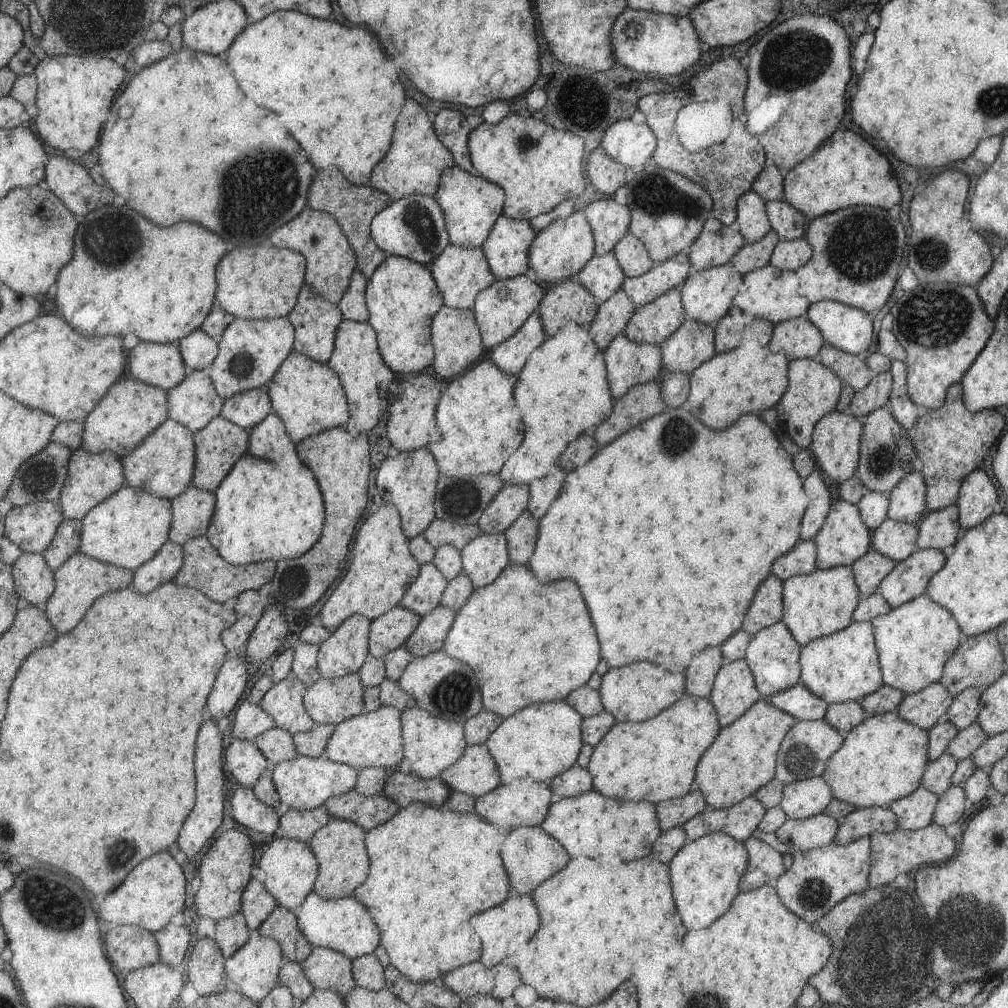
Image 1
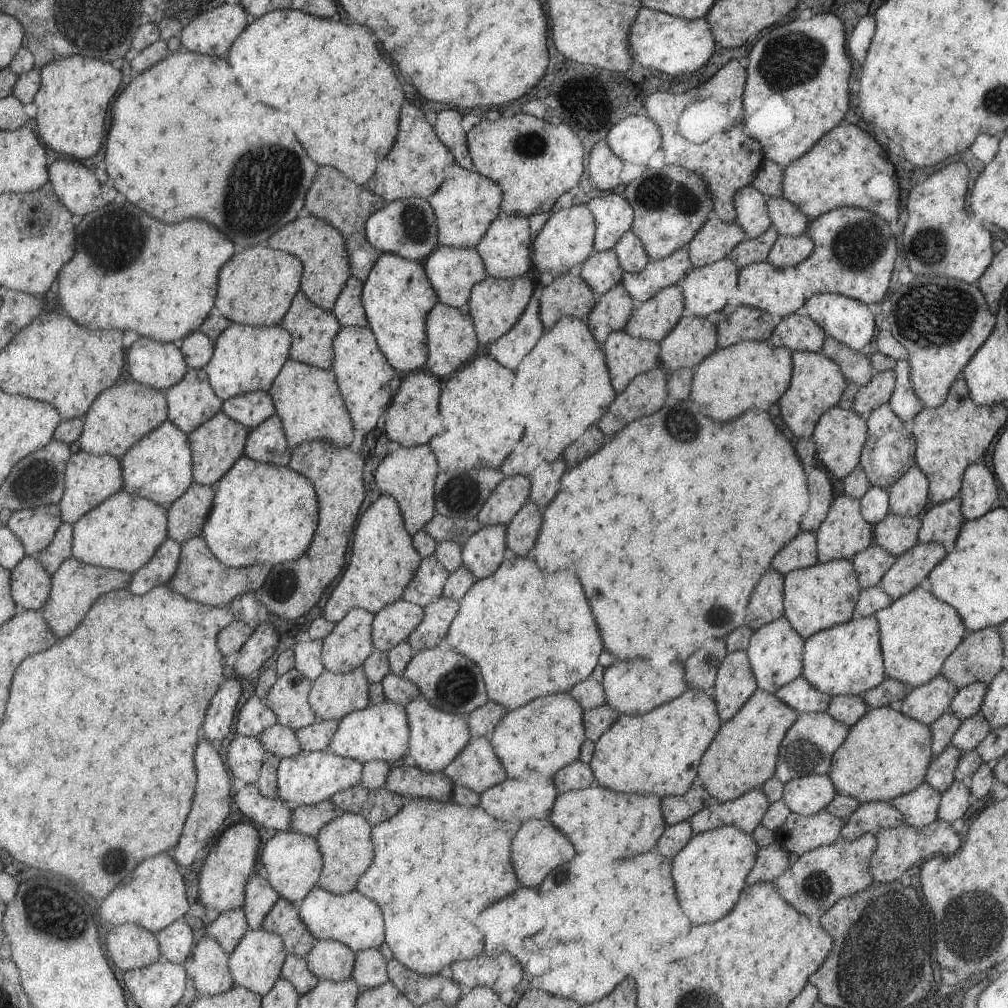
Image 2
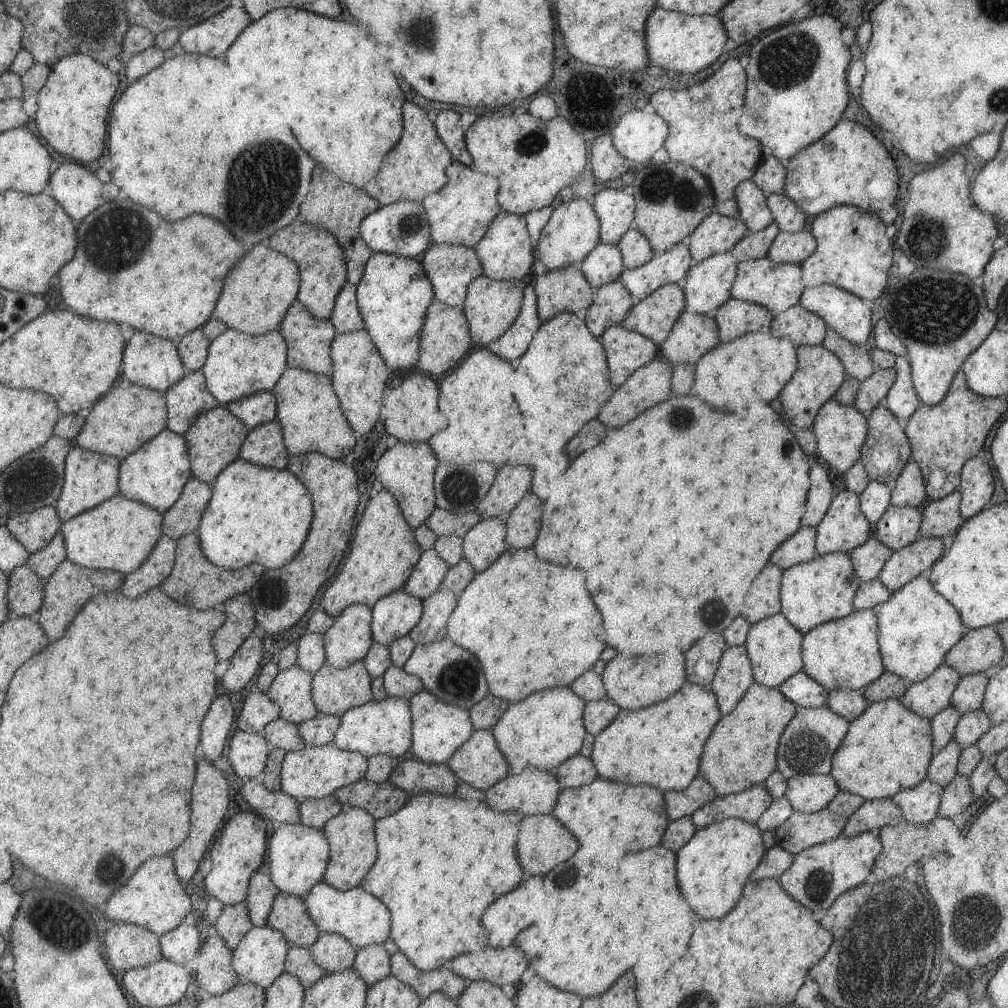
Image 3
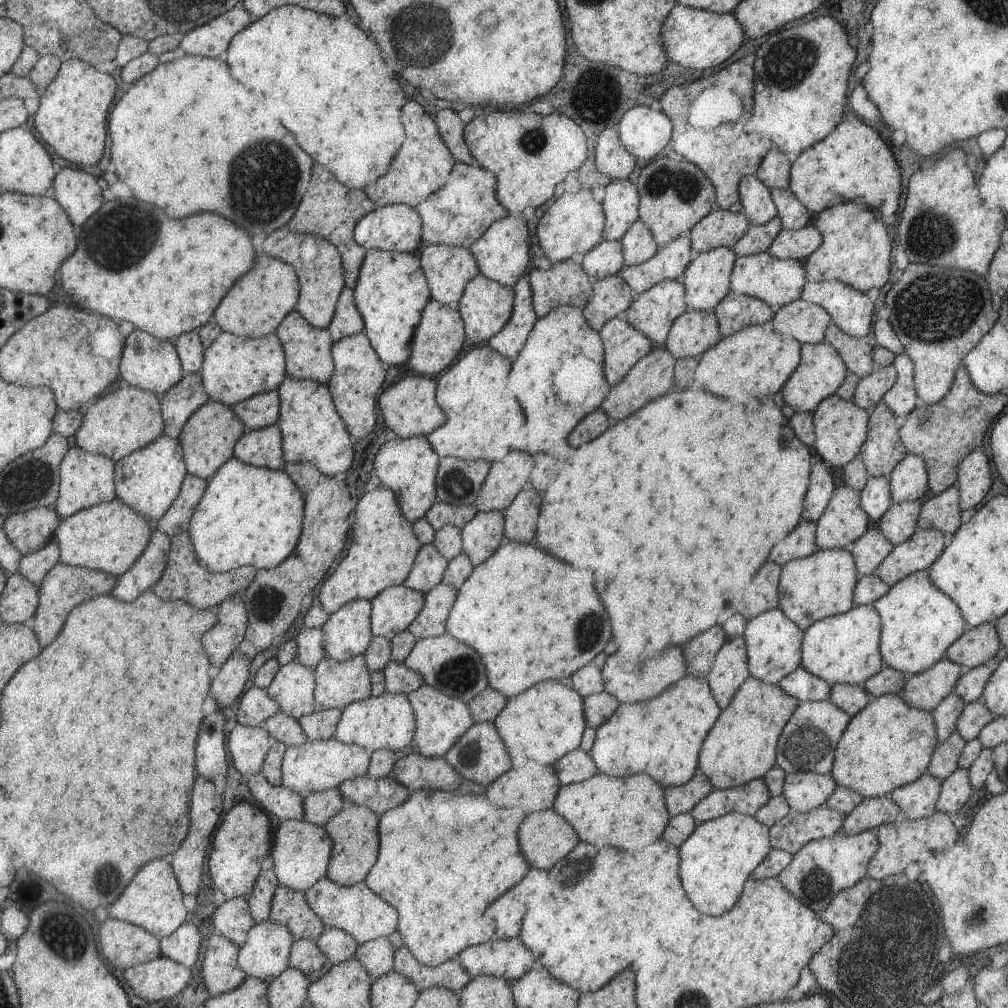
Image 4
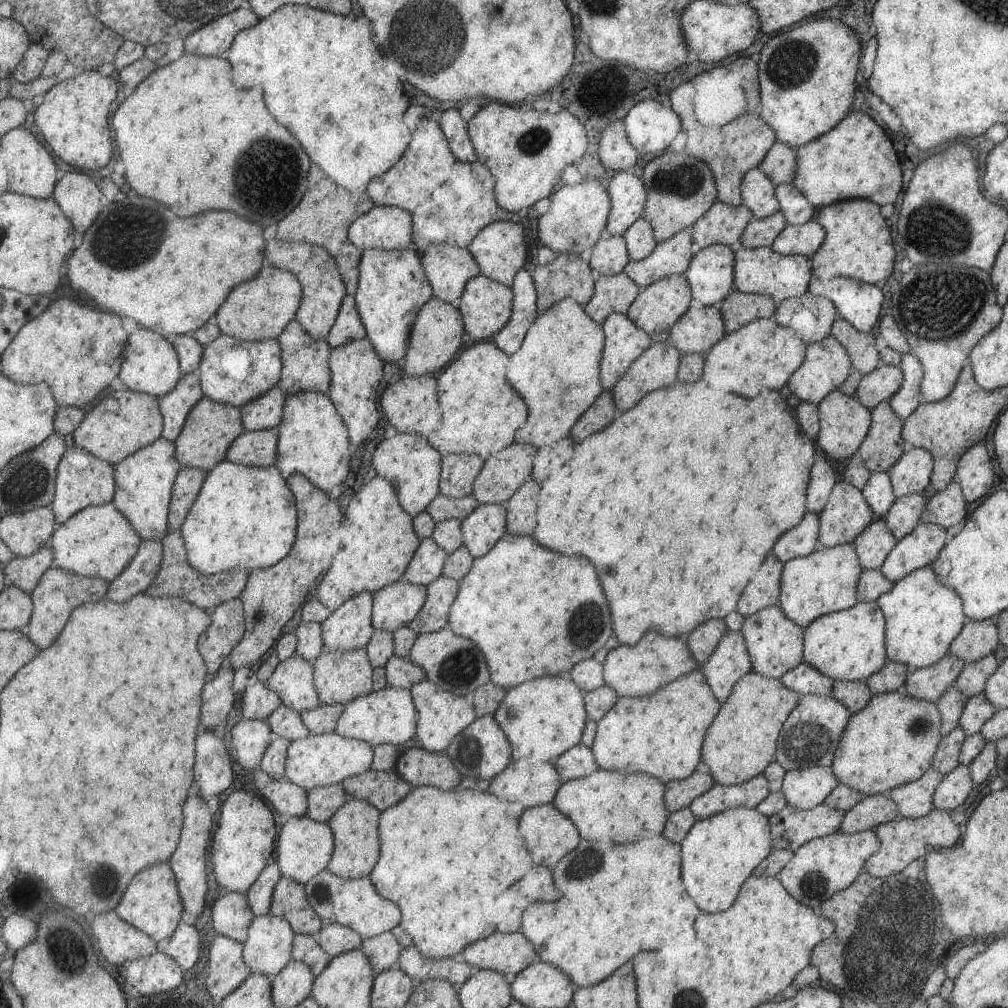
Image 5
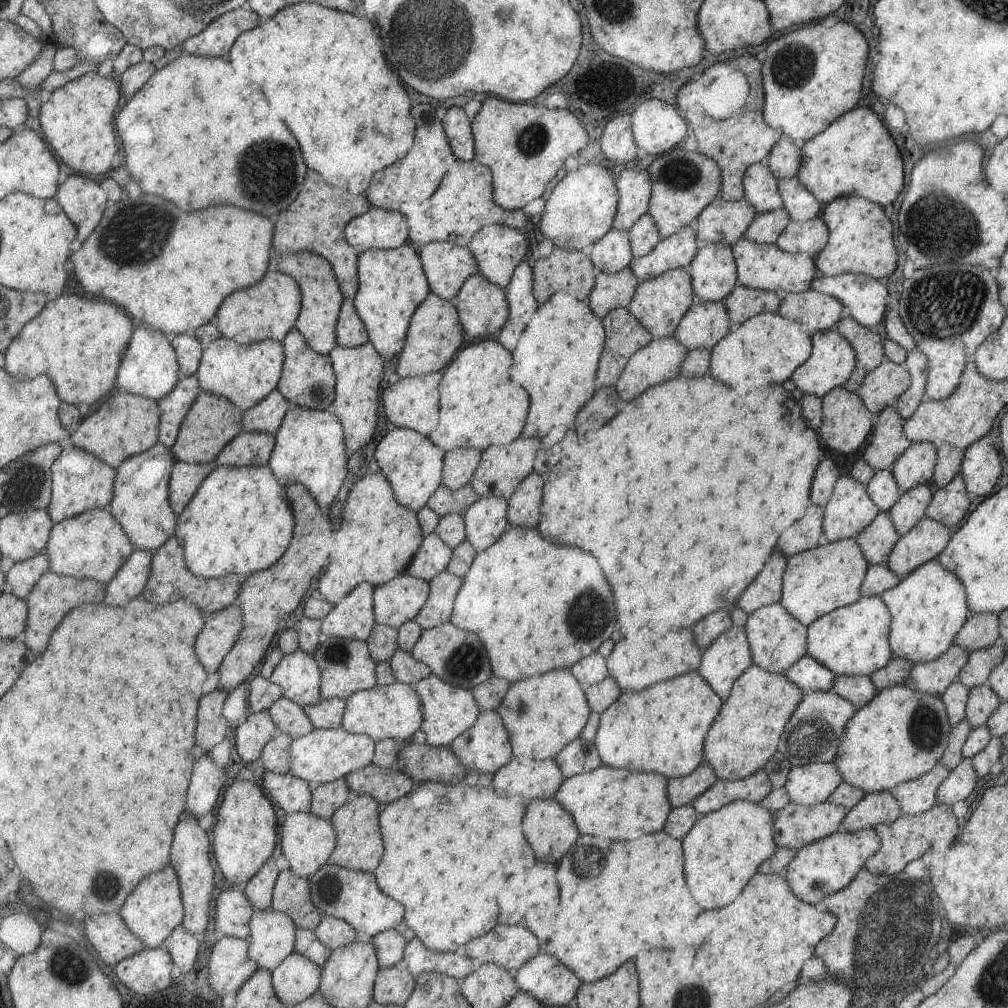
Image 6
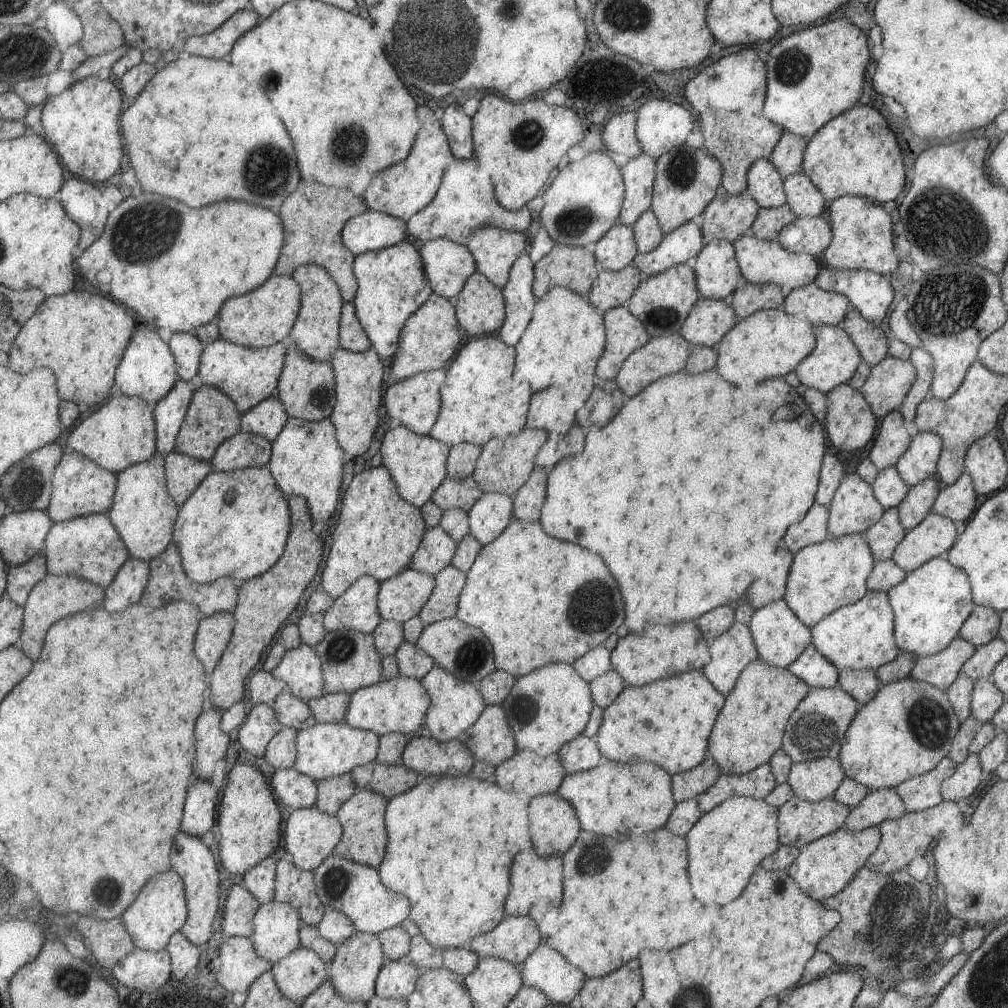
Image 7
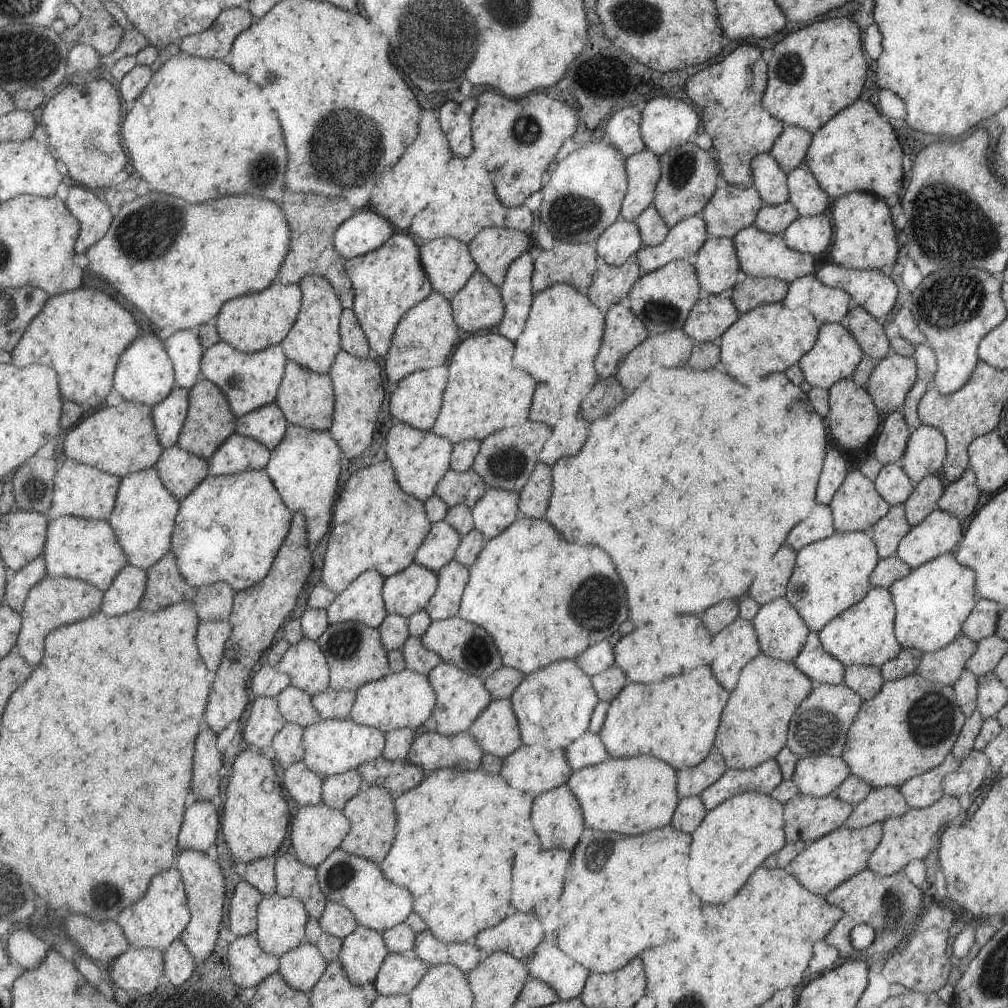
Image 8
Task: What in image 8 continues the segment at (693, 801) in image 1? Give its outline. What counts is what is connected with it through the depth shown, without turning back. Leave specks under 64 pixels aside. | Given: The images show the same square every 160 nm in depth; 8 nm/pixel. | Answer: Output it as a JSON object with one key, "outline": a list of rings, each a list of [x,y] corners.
{"outline":[[[712,748],[698,764],[676,771],[676,791],[679,799],[698,796],[727,769],[722,754]]]}

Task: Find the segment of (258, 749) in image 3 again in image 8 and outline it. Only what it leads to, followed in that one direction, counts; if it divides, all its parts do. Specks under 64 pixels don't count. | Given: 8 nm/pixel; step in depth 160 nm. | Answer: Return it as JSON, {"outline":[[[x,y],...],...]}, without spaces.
{"outline":[[[255,697],[245,717],[244,739],[258,746],[270,759],[276,758],[274,738],[284,726],[284,717],[273,697]]]}

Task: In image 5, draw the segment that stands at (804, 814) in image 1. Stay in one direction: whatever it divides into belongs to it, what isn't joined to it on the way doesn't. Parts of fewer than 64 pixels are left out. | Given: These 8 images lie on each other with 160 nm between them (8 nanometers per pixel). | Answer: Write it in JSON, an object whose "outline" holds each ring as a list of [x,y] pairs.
{"outline":[[[811,767],[784,772],[782,793],[789,805],[799,810],[817,806],[837,786],[832,767]]]}

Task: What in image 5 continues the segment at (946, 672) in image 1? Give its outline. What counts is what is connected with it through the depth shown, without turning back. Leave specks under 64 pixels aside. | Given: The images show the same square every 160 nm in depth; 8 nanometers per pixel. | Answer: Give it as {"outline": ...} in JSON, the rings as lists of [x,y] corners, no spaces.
{"outline":[[[995,618],[967,620],[959,634],[951,641],[948,654],[960,658],[965,664],[971,664],[993,653],[997,644],[999,639]]]}

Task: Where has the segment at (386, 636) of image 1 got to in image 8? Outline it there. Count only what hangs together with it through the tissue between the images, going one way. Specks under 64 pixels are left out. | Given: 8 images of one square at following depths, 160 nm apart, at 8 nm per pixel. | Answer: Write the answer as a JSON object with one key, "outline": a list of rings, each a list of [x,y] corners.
{"outline":[[[411,563],[405,570],[384,578],[381,587],[381,596],[387,615],[410,617],[416,612],[423,611],[427,602],[437,586],[437,575],[432,570],[427,570],[419,564]]]}

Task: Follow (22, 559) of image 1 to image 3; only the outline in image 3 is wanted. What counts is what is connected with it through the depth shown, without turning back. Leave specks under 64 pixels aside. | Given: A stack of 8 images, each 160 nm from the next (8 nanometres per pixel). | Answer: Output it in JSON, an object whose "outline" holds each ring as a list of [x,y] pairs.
{"outline":[[[29,563],[15,568],[10,575],[8,592],[10,608],[19,617],[33,616],[40,612],[46,597],[46,583]]]}

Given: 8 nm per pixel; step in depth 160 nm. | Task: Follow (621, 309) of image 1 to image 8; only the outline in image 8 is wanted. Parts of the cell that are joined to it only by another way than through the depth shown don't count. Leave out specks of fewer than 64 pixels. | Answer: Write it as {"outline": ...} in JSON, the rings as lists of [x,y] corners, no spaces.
{"outline":[[[631,255],[621,266],[609,266],[607,263],[596,266],[586,297],[601,314],[605,314],[610,306],[628,296],[642,273],[635,255]]]}

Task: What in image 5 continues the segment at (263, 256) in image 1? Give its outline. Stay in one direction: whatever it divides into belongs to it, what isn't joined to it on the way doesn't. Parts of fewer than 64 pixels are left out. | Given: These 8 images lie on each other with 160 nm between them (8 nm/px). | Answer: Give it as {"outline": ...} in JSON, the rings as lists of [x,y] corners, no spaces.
{"outline":[[[264,266],[257,278],[232,289],[233,298],[227,298],[215,319],[223,334],[241,341],[276,339],[285,325],[295,318],[302,293],[296,275],[276,266]]]}

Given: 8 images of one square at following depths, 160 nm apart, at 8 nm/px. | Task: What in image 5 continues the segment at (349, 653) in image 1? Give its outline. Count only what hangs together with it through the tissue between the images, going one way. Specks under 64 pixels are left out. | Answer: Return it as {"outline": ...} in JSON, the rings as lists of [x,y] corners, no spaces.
{"outline":[[[361,591],[345,600],[320,622],[325,650],[352,651],[363,648],[373,634],[370,618],[372,593]]]}

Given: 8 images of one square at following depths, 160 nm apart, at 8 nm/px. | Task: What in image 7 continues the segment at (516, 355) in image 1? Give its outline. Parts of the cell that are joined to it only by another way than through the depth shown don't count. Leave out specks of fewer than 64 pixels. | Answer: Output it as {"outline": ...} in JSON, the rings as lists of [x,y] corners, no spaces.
{"outline":[[[521,253],[511,265],[507,282],[502,288],[504,319],[495,335],[507,346],[517,344],[532,317],[536,301],[532,293],[533,265],[527,253]]]}

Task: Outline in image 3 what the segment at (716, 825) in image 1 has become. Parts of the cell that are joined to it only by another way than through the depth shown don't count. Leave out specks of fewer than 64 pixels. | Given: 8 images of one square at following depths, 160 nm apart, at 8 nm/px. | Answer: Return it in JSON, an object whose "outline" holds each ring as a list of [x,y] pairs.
{"outline":[[[756,784],[735,794],[716,796],[711,802],[694,810],[690,817],[697,829],[731,817],[755,825],[771,801],[771,795],[764,785]]]}

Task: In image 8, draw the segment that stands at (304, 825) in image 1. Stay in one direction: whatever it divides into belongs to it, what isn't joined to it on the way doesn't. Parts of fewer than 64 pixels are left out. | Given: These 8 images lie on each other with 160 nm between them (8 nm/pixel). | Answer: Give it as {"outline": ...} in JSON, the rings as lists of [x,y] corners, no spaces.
{"outline":[[[356,769],[324,777],[323,785],[321,785],[322,803],[340,811],[349,798],[360,791],[361,779]]]}

